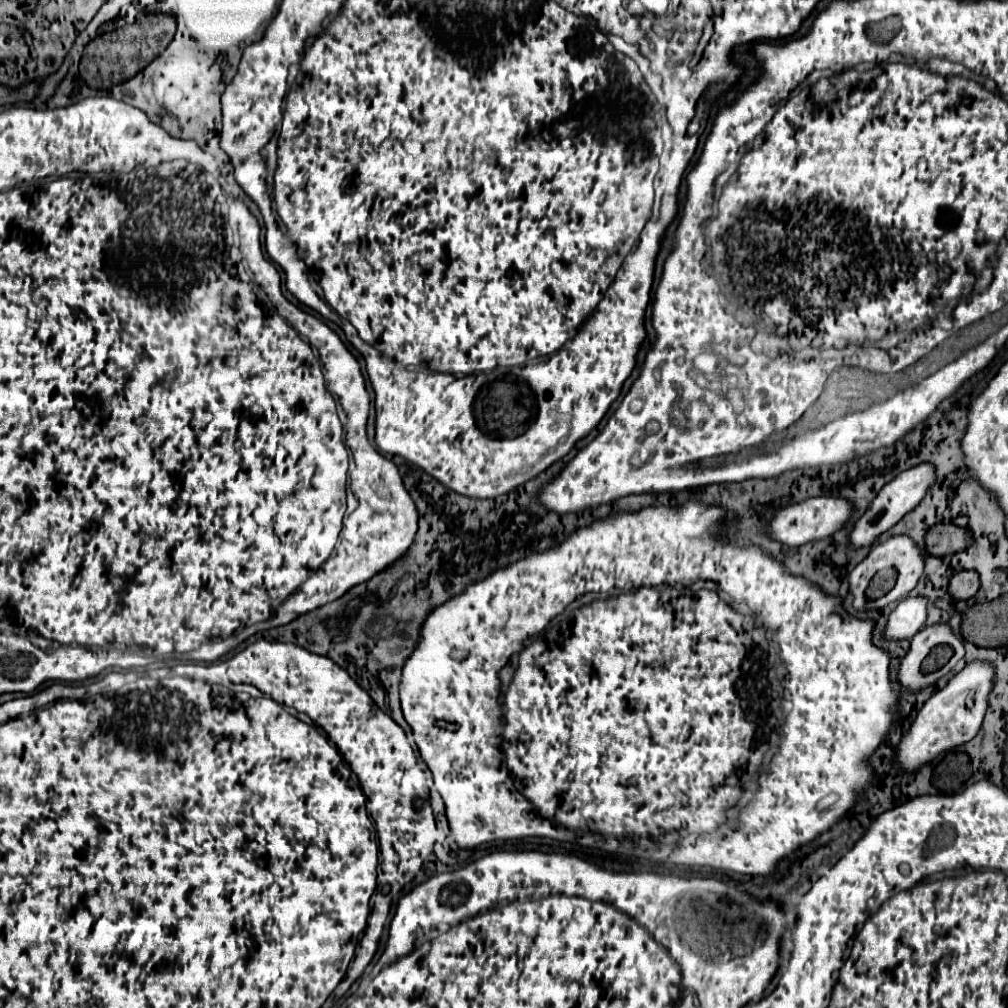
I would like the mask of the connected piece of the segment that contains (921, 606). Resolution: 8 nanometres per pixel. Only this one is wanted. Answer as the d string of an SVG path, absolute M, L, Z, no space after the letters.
M905 597L891 613L885 637L887 639L911 639L927 621L927 597Z

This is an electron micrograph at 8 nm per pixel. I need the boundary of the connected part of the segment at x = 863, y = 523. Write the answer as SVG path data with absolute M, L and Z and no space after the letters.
M919 463L919 465L899 473L891 483L887 483L879 491L879 495L873 499L869 509L855 523L855 527L851 531L851 543L855 547L871 545L881 533L885 533L889 527L893 527L897 521L901 521L901 517L905 513L915 509L915 505L919 505L923 501L923 497L929 493L929 489L931 489L931 485L935 485L935 481L937 481L937 469L935 469L933 463Z

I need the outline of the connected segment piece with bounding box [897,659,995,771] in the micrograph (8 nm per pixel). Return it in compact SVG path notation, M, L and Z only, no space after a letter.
M975 659L973 663L965 665L941 691L937 691L917 713L909 733L897 747L897 761L903 769L915 771L923 763L931 761L941 751L951 747L963 745L977 735L983 725L983 717L989 707L989 693L995 685L995 665L983 659Z

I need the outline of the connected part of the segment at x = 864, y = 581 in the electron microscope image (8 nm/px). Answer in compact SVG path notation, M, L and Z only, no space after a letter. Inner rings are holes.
M893 535L889 537L887 541L879 543L877 547L871 549L871 553L851 571L849 575L849 583L851 583L851 593L853 593L853 607L857 611L863 611L863 609L883 609L885 605L889 605L891 601L897 601L901 597L905 597L919 581L919 577L923 575L923 569L925 569L925 555L923 551L917 547L917 543L907 537L907 535ZM881 567L895 567L897 569L897 583L895 587L881 599L875 599L875 601L869 601L865 591L867 591L867 585L871 581L871 577L881 569Z

